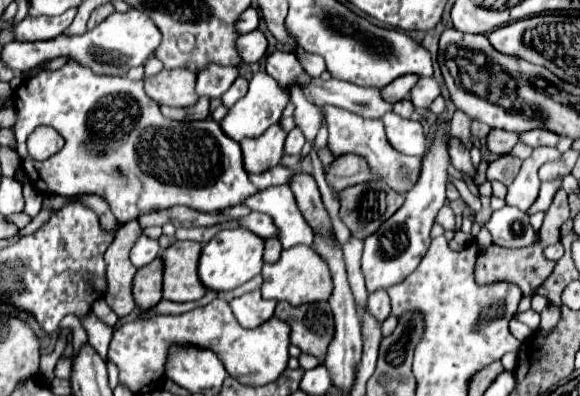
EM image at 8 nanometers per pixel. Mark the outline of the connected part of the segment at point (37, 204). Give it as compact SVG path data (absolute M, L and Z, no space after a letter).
M25 183L23 185L23 197L25 197L25 213L35 217L41 209L41 201L43 201L43 193L39 193L33 185Z

